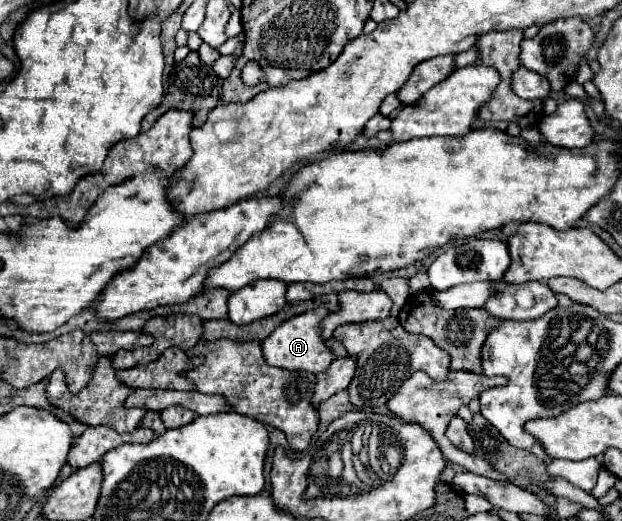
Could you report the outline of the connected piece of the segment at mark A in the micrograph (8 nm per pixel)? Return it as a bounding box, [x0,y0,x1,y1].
[263,307,335,373]

